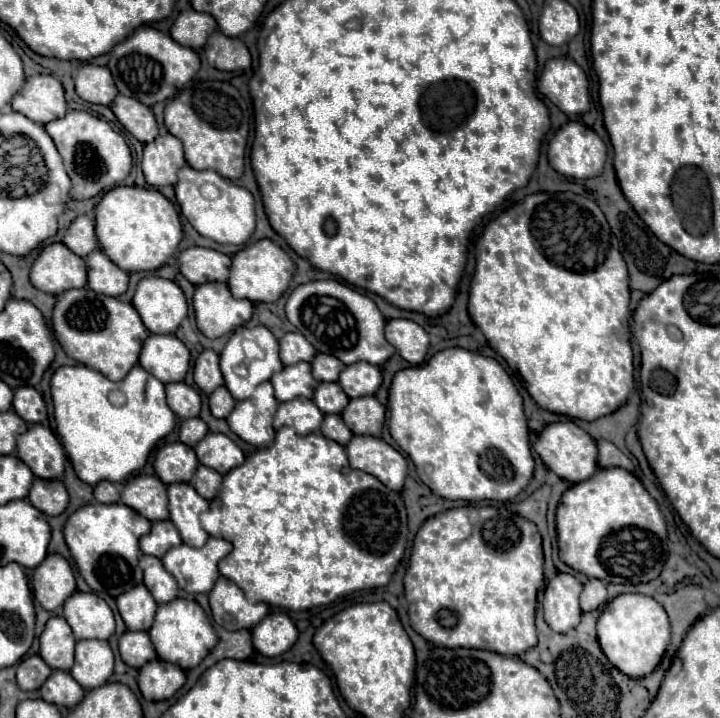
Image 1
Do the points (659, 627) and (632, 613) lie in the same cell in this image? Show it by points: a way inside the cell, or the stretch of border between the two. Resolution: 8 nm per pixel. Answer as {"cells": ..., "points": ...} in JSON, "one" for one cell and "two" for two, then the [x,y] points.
{"cells":"one","points":[[646,619]]}

